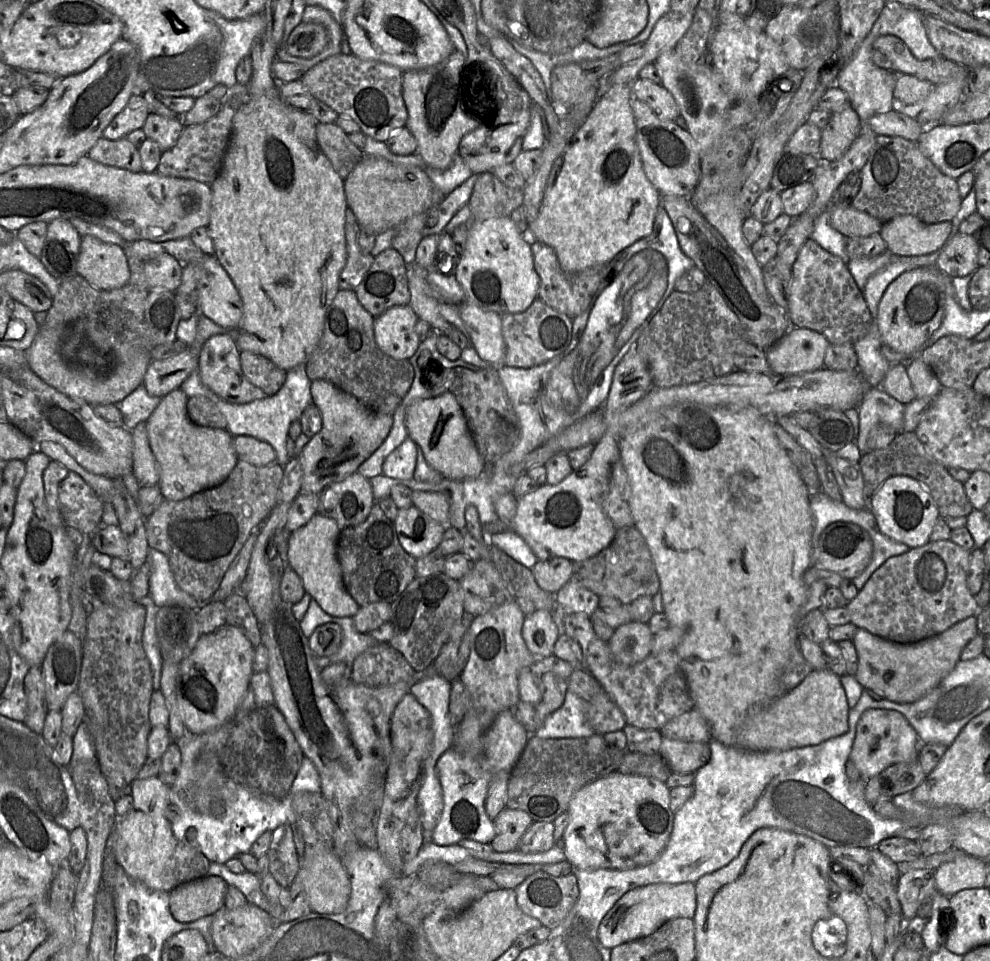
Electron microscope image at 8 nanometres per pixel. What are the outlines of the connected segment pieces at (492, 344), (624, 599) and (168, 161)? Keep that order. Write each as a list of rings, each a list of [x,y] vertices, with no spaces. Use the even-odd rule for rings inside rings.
[[[468,299],[457,305],[468,336],[479,356],[492,366],[503,365],[506,344],[501,315],[483,310]]]
[[[634,526],[617,530],[611,544],[595,556],[573,562],[570,580],[591,590],[599,597],[612,596],[623,605],[630,605],[641,596],[651,596],[655,611],[662,611],[659,577],[648,544]]]
[[[223,104],[219,113],[207,122],[185,126],[176,145],[163,151],[156,172],[162,176],[193,179],[211,185],[217,178],[227,150],[233,117],[240,104]]]

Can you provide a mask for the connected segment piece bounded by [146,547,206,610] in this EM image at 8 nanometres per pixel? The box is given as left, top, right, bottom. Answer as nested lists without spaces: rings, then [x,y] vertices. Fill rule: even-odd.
[[[148,547],[146,561],[150,567],[149,591],[147,594],[147,599],[151,599],[158,607],[179,604],[193,610],[197,610],[206,603],[197,601],[177,586],[170,568],[169,560],[162,552]]]

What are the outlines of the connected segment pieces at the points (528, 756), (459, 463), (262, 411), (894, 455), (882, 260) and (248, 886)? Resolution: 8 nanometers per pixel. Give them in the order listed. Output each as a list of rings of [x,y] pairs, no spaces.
[[[595,733],[584,738],[540,739],[531,734],[518,761],[510,772],[505,807],[526,812],[534,822],[553,822],[560,814],[568,810],[574,794],[585,785],[616,771],[626,749],[610,747],[603,735]]]
[[[451,392],[414,401],[406,408],[405,425],[409,438],[422,450],[427,463],[440,472],[443,478],[473,479],[485,470],[485,462],[478,451],[465,413]]]
[[[303,366],[294,367],[287,371],[286,381],[276,394],[246,404],[233,404],[219,397],[202,383],[198,370],[188,376],[181,384],[180,389],[185,392],[188,398],[205,396],[210,399],[225,417],[227,430],[232,436],[247,435],[269,443],[276,452],[276,463],[285,467],[291,459],[287,452],[290,425],[294,420],[300,419],[304,410],[313,404],[311,382]]]
[[[902,432],[897,434],[886,447],[864,452],[858,465],[863,477],[863,492],[866,498],[871,498],[888,478],[905,475],[918,480],[927,487],[941,518],[967,516],[974,510],[966,495],[964,484],[954,479],[948,469],[929,454],[914,432]]]
[[[942,249],[920,256],[900,256],[889,251],[867,259],[849,259],[846,267],[863,291],[875,319],[879,302],[888,285],[902,273],[917,268],[936,268]]]
[[[211,862],[209,866],[208,876],[219,877],[228,885],[237,887],[245,895],[247,903],[259,907],[270,907],[271,903],[261,890],[258,875],[249,872],[235,874],[225,864],[220,863]]]

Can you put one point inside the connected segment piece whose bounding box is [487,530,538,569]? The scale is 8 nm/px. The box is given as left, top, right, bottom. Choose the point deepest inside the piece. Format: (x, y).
(512, 544)

